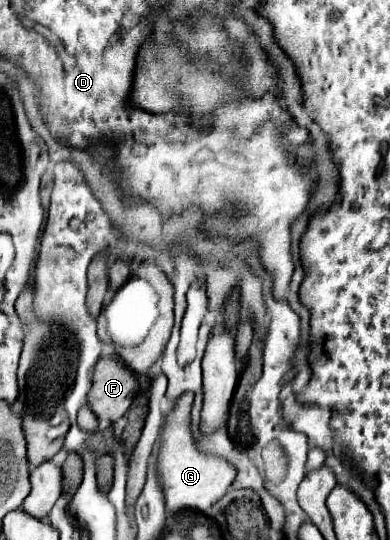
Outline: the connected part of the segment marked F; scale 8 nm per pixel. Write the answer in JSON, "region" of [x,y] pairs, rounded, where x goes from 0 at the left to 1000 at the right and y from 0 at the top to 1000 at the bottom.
{"region":[[[269,661],[238,683],[238,713],[223,750],[254,780],[295,783],[315,772],[356,724],[351,698],[300,665]]]}

